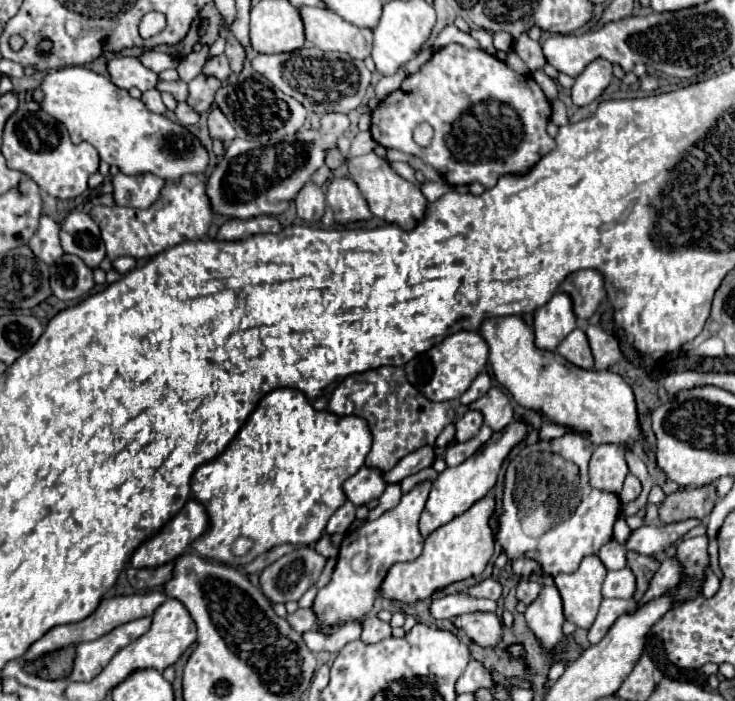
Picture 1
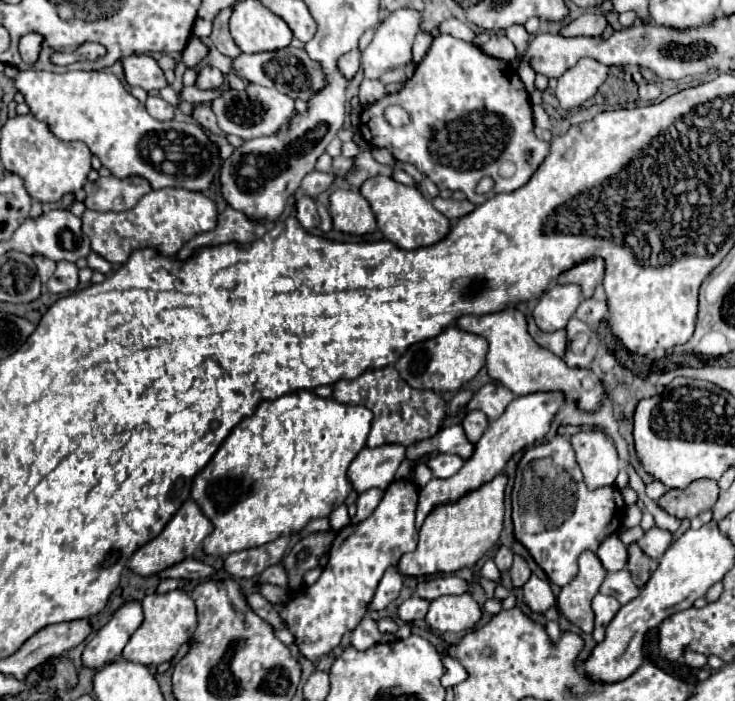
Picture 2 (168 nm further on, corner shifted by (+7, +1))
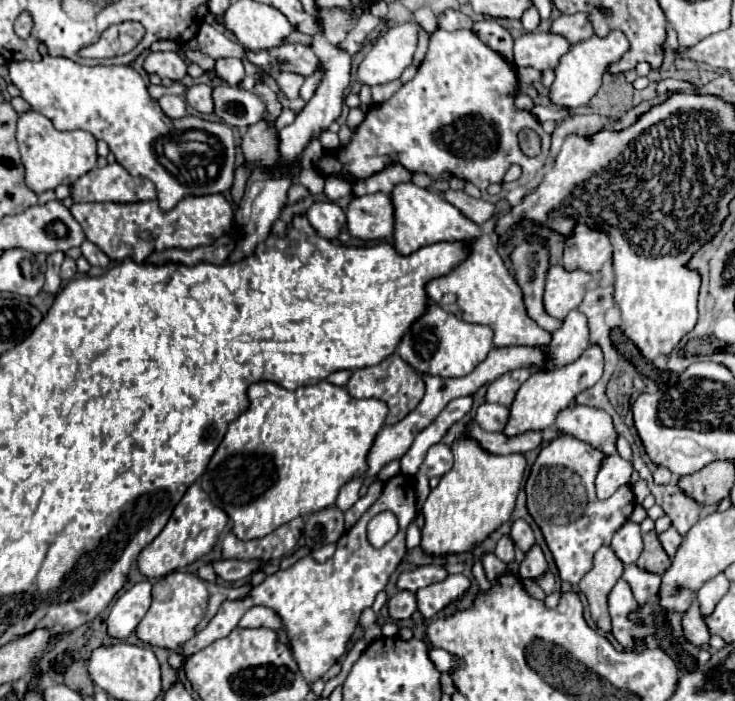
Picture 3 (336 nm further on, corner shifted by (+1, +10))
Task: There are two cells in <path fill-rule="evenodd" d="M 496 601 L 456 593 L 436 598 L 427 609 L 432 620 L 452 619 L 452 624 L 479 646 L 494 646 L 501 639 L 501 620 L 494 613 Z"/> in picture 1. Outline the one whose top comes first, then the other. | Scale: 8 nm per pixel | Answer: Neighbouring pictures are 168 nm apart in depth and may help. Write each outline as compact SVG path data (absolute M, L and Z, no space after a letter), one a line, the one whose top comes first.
M456 593L445 595L443 598L436 598L427 609L432 614L432 620L454 618L459 614L472 612L495 612L497 610L496 601L483 598L473 598L468 594Z
M472 612L454 616L452 624L479 646L494 646L501 639L501 620L494 612Z

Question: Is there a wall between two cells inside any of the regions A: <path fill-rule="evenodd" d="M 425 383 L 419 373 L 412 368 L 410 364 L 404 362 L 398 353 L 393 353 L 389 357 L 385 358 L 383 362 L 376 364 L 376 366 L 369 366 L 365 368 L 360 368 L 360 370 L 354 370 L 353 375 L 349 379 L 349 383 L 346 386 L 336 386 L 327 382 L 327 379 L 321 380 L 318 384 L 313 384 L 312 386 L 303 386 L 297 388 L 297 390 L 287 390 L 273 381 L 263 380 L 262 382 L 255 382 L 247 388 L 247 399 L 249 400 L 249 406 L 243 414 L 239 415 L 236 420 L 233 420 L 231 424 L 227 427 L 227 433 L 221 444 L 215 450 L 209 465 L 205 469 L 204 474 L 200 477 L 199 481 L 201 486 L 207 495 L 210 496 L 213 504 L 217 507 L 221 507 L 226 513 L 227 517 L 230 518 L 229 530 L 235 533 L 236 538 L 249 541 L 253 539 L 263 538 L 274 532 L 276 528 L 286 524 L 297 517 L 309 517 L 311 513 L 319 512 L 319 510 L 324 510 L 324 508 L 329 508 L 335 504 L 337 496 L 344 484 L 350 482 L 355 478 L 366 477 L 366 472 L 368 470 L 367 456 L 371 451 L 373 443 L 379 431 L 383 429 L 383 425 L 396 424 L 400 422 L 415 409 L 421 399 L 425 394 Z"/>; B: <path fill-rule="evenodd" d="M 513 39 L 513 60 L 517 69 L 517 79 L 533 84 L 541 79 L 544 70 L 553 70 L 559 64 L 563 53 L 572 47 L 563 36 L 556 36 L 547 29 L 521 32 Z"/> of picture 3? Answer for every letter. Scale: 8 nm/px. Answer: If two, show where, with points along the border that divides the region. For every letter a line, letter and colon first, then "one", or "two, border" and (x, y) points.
A: two, border (346, 386), (354, 397), (380, 399), (387, 406), (384, 420), (386, 424)
B: two, border (517, 68), (519, 66), (535, 67), (540, 72)

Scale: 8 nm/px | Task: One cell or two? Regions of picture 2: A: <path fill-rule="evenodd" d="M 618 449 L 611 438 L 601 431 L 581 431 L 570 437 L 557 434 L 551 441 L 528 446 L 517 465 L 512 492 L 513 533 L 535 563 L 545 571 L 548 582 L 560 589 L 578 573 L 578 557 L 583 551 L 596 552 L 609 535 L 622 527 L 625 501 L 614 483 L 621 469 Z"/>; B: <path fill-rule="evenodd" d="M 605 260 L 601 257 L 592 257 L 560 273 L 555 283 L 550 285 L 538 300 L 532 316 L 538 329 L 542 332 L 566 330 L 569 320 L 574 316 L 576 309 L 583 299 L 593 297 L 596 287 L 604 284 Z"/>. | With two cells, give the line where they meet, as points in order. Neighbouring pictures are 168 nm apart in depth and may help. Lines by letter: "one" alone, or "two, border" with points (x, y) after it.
A: two, border (571, 438), (570, 443), (584, 483), (591, 489), (605, 484), (613, 485)
B: two, border (555, 283), (575, 283), (580, 288), (581, 295), (584, 298)

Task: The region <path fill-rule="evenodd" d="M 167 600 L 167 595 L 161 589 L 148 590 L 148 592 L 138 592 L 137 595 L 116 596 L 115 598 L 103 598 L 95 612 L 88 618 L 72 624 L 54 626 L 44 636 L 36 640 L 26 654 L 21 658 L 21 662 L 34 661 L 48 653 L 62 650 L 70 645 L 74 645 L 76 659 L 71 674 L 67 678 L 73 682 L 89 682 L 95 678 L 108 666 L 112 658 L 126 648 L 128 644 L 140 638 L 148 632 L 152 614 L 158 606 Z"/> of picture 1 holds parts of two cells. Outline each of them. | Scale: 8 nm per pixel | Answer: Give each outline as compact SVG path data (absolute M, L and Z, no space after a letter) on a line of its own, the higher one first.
M161 589L148 590L148 592L138 592L137 595L124 595L116 596L115 598L105 599L103 598L100 605L97 606L95 612L90 614L88 618L72 624L63 624L62 626L54 626L50 631L46 632L44 636L36 640L30 648L26 651L26 654L21 658L21 662L34 661L43 656L47 656L48 653L62 650L70 645L77 646L80 642L87 642L91 640L97 640L108 634L114 628L117 628L121 624L126 624L131 620L143 618L146 616L152 617L154 611L158 606L167 600L167 595Z
M149 616L121 624L104 636L75 646L76 659L67 678L73 682L89 682L108 666L112 658L128 644L148 632L152 619Z

